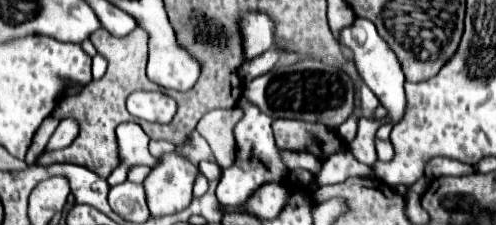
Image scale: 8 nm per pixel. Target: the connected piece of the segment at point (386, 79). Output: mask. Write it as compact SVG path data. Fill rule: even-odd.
M355 18L351 26L347 26L339 32L339 44L347 46L353 52L353 62L355 62L357 74L373 90L373 94L381 100L381 104L389 110L387 120L399 122L403 118L403 108L405 108L405 92L403 92L405 76L403 76L403 70L399 68L399 60L395 60L395 54L391 52L391 48L387 48L385 40L377 34L375 24L371 24L370 20Z

